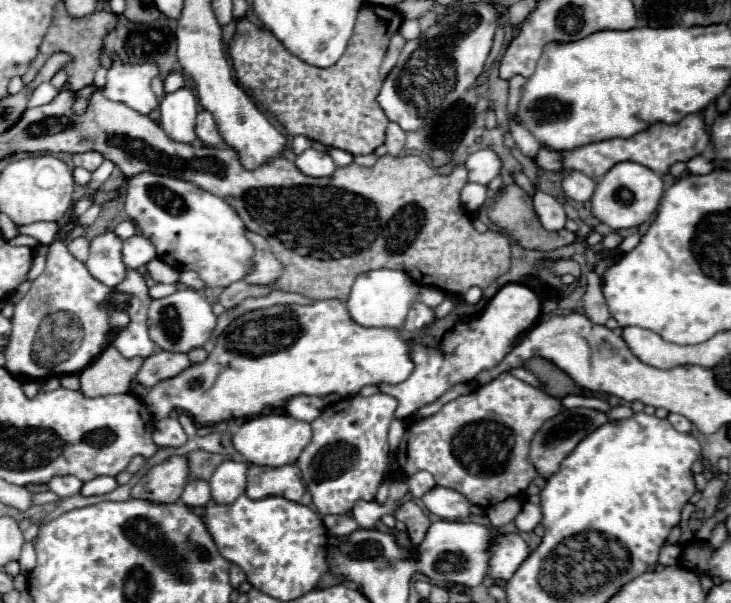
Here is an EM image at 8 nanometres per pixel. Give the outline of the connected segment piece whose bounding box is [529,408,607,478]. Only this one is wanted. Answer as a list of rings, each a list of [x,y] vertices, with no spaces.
[[[573,408],[573,410],[563,410],[559,414],[559,418],[551,418],[547,420],[537,434],[531,440],[531,452],[529,452],[529,462],[533,464],[533,468],[537,470],[539,476],[549,478],[559,470],[561,460],[575,448],[575,444],[579,444],[579,440],[583,440],[583,436],[587,436],[587,432],[593,432],[595,428],[599,428],[599,424],[605,424],[607,416],[603,412],[597,410],[589,410],[589,408]]]

